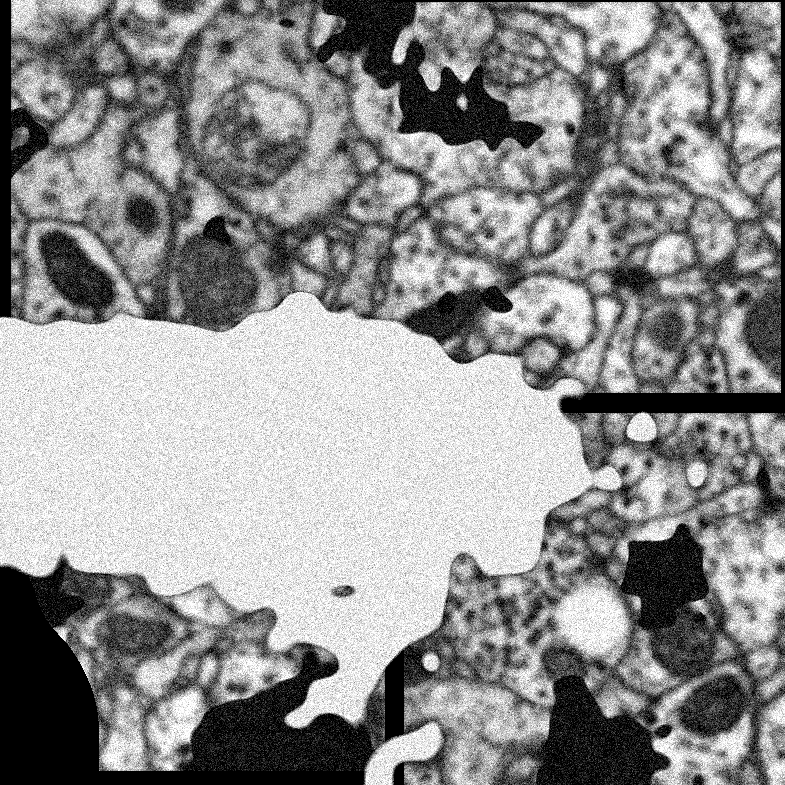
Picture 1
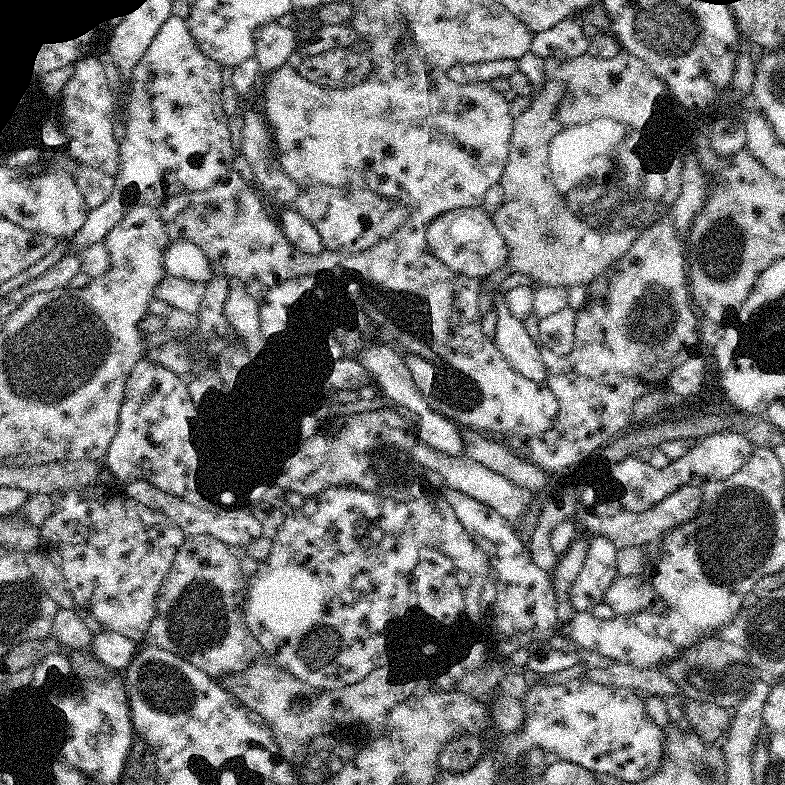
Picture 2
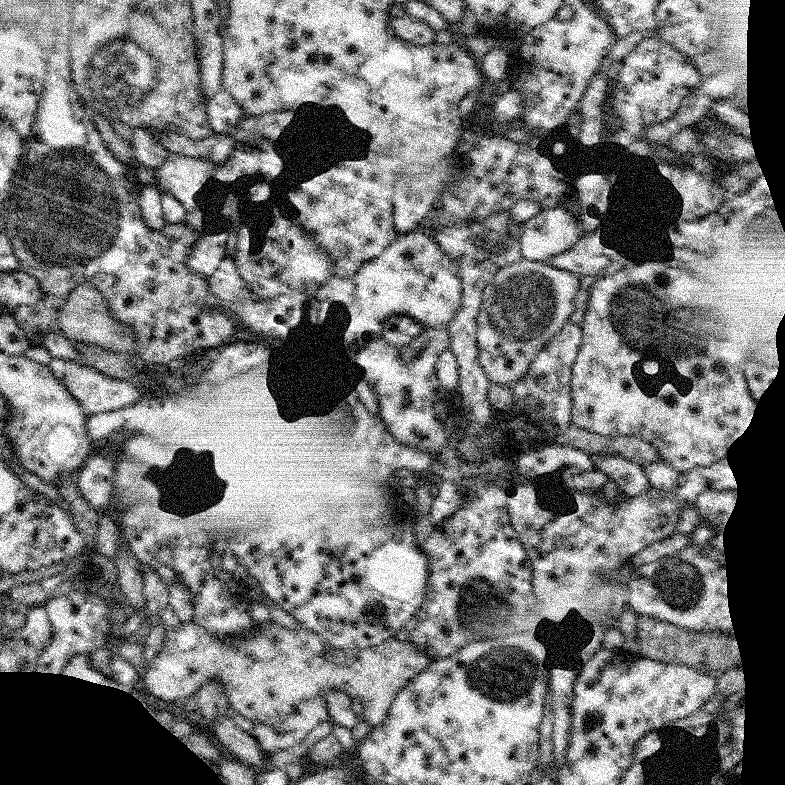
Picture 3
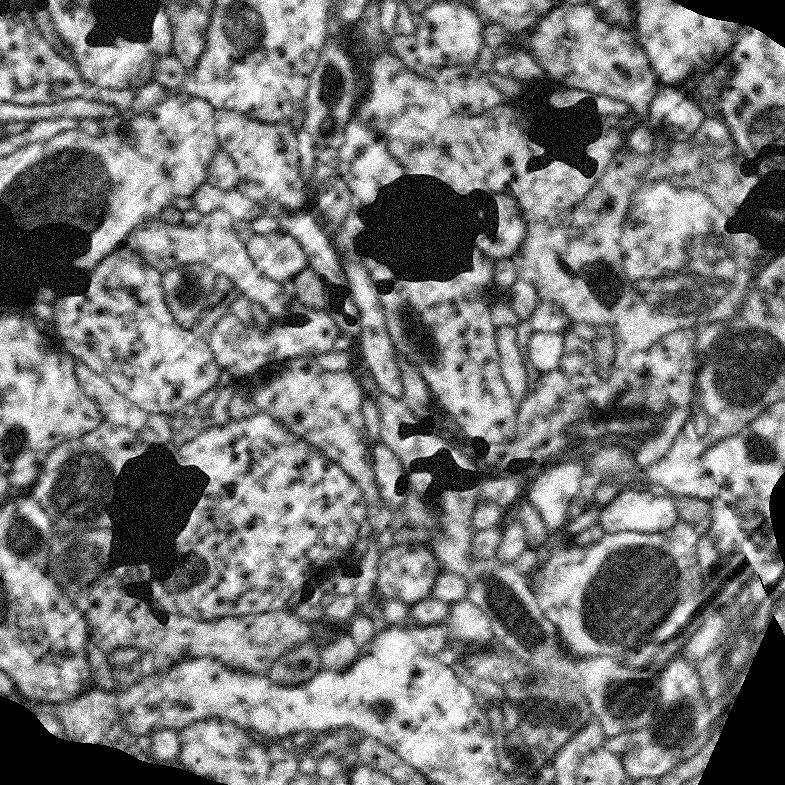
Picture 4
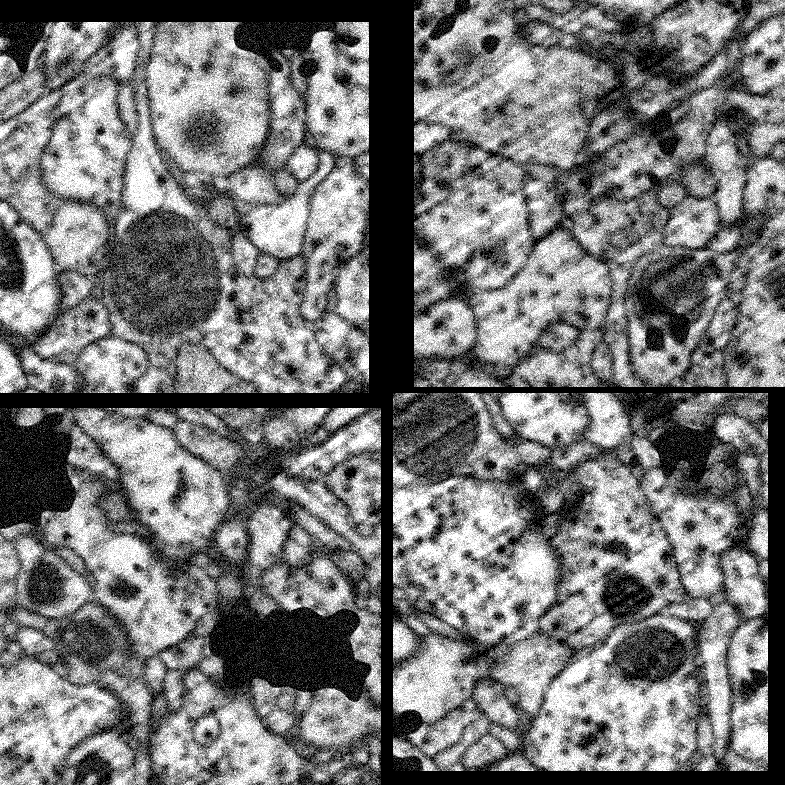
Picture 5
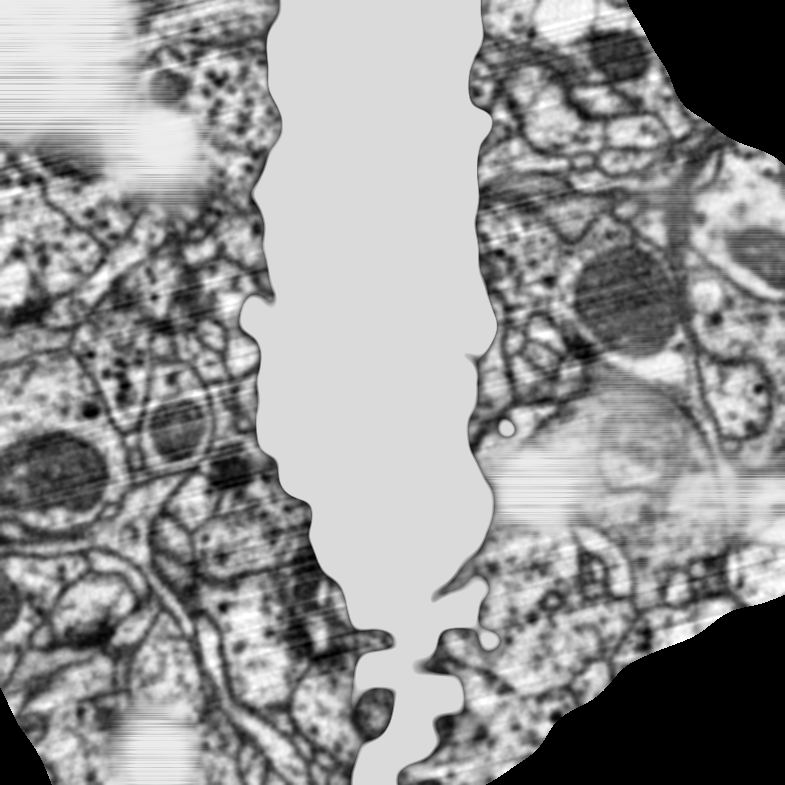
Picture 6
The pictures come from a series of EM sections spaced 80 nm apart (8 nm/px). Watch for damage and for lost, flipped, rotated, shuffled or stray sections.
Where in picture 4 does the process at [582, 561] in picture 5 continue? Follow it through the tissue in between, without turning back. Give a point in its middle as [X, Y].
[84, 483]

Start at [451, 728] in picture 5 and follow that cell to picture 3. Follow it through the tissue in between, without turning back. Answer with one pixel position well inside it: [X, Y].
[273, 738]

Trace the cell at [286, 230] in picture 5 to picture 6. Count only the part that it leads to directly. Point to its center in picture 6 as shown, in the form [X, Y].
[529, 384]

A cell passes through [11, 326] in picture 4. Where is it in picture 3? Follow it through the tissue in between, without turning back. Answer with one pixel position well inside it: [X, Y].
[571, 539]

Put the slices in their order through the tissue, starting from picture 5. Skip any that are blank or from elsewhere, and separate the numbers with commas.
5, 3, 6, 1, 2, 4

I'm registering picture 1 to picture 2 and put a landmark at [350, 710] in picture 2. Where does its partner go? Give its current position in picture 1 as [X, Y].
[534, 729]

